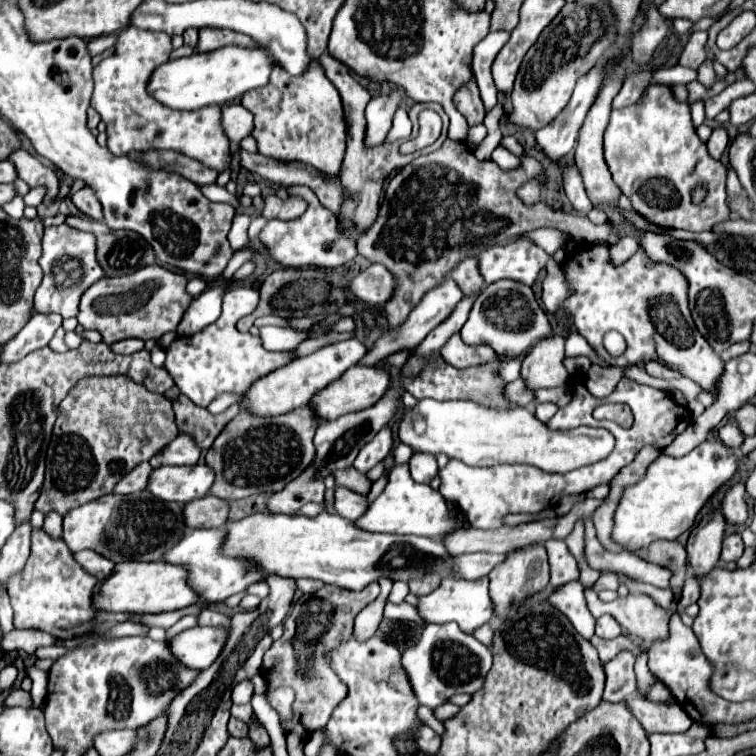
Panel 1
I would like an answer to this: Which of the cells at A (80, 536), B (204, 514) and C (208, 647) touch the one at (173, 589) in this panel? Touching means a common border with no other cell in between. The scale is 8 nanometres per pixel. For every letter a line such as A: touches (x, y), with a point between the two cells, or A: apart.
A: touches (139, 560)
B: apart
C: apart

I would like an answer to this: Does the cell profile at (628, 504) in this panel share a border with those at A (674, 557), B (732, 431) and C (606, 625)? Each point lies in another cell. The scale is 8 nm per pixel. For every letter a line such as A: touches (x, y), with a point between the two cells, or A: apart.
A: touches (655, 540)
B: touches (726, 445)
C: apart

